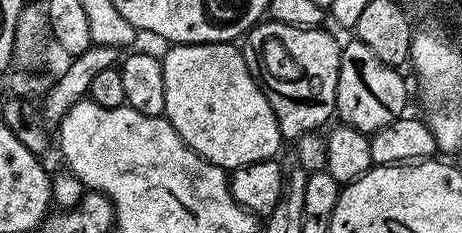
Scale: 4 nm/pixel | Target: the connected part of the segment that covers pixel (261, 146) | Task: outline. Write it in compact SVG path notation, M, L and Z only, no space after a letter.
M193 42L175 44L168 50L171 51L161 58L165 76L163 114L173 124L184 144L199 157L228 172L245 164L274 159L279 150L279 142L282 143L284 137L279 131L277 116L269 100L265 100L262 86L249 72L242 49L229 42Z

